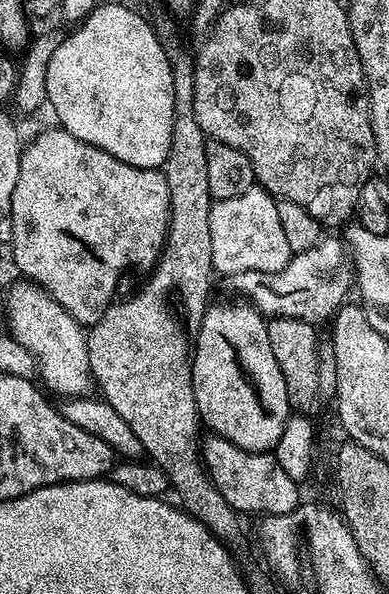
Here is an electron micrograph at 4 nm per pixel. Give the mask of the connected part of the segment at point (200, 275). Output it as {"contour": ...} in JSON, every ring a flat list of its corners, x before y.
{"contour":[[172,20,169,21,156,22,155,25,157,36,161,38,161,45,165,48,165,54,171,63,171,75,173,76,173,82,175,83,175,111,173,113,173,126,171,127,171,147,167,151,167,159,163,166,167,191,169,192,169,234,165,236,165,246,161,248,161,255,157,259,157,264,152,266,150,273,153,274,150,275,149,282,147,282,134,297,129,297,126,301,118,300,116,303,110,305,109,310,106,311,106,313,104,313,104,315,101,316,88,330,85,342,87,343,87,355,89,356,89,372,92,380,95,382,96,388,97,385,101,388,101,390,99,390,100,396,123,417,128,427,131,427,131,431,138,436,144,452,147,454,148,460,154,461,156,465,163,467,163,471,167,471,170,486,175,491,179,491,179,499,181,500,180,508,184,509,186,513,190,513,192,517,199,518,199,520,220,538,221,541,224,541,226,545,237,550,243,548,245,545,245,533,241,530,241,521,243,521,243,517,236,509,231,508,227,503,227,499,223,499,223,495,217,488,215,488,213,480,210,479,208,473,206,473,201,459,199,452,199,437,197,441,197,425,199,429,199,418,197,416,197,404,195,403,195,391,193,390,191,341,190,338,189,341,185,338,185,333,181,330,188,321,193,321,192,323,200,322,201,317,205,314,207,302,210,300,210,298,208,299,209,284,212,283,213,277,215,278,215,270,213,268,213,256,211,255,211,219,209,218,211,215,211,198,209,196,209,184,207,183,207,147,205,146,207,138,203,130,199,127,199,119,195,119,195,111,193,110,193,104,195,103,195,79,193,78,195,57,192,52,189,54,188,51,181,46,181,41,177,38,176,31,173,30,172,23,174,24,174,22]]}

